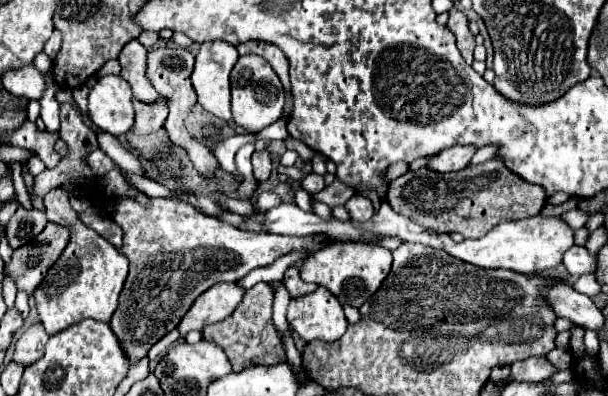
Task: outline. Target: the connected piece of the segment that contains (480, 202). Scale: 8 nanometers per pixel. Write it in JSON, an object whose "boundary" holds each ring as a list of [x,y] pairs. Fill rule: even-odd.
{"boundary":[[[491,159],[481,165],[469,165],[459,173],[435,173],[427,167],[421,167],[419,171],[407,171],[405,175],[397,177],[387,187],[387,201],[389,205],[403,217],[411,219],[417,225],[423,225],[425,229],[439,231],[439,233],[463,233],[465,239],[479,239],[487,231],[491,231],[499,221],[515,221],[515,219],[527,219],[539,215],[539,211],[545,205],[545,189],[539,185],[531,185],[511,173],[501,161]]]}

